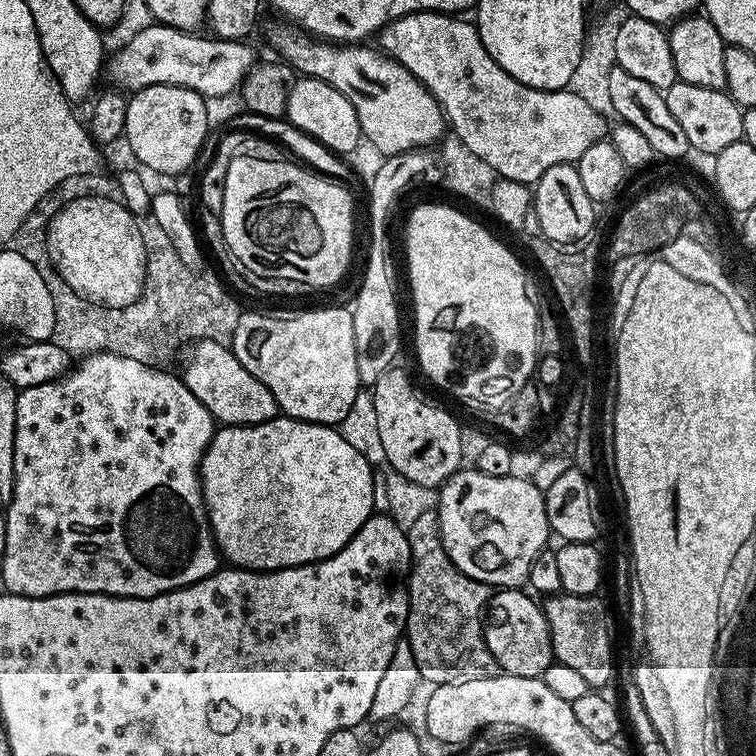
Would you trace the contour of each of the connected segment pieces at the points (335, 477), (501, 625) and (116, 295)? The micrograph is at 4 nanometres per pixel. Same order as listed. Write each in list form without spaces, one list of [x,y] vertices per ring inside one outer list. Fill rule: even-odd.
[[[283,414],[277,415],[274,420],[267,420],[261,424],[234,424],[231,426],[217,427],[216,433],[212,436],[212,441],[208,444],[208,448],[204,452],[204,457],[200,459],[200,489],[204,495],[204,505],[208,511],[208,521],[212,527],[212,536],[216,539],[216,547],[221,557],[229,565],[237,568],[247,568],[257,572],[275,572],[277,568],[297,568],[299,564],[314,564],[341,552],[350,542],[350,538],[354,538],[354,534],[358,534],[361,526],[374,514],[374,482],[372,481],[374,468],[368,465],[367,458],[369,457],[365,453],[354,450],[354,447],[350,446],[349,442],[346,442],[346,439],[343,438],[342,434],[335,427],[327,424],[311,424],[305,420],[293,420],[292,417]]]
[[[502,588],[493,591],[488,601],[484,618],[486,646],[490,654],[494,654],[497,669],[509,676],[543,677],[554,662],[552,639],[543,607],[531,598],[527,591],[519,588]]]
[[[80,196],[77,200],[69,199],[48,224],[47,245],[52,248],[49,257],[51,264],[60,269],[60,274],[68,276],[69,283],[82,293],[82,298],[94,298],[97,303],[106,301],[110,306],[115,306],[123,304],[133,296],[134,290],[138,288],[139,274],[145,268],[139,253],[142,228],[140,224],[136,225],[137,217],[127,210],[103,216],[100,212],[106,211],[107,208],[107,202],[100,196]]]

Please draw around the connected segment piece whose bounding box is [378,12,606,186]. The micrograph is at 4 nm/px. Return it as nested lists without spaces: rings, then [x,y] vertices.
[[[407,12],[380,29],[378,48],[424,83],[429,94],[439,102],[447,127],[456,131],[464,150],[482,158],[497,177],[532,186],[550,166],[578,161],[595,140],[605,139],[605,117],[585,99],[569,90],[547,92],[518,82],[490,58],[490,50],[482,46],[475,23],[460,19],[464,18],[442,12]]]

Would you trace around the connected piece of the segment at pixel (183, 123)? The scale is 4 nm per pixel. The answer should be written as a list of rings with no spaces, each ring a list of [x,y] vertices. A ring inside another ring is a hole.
[[[150,86],[127,97],[126,126],[122,136],[140,164],[164,176],[184,172],[196,160],[208,136],[208,108],[205,97],[182,86]]]

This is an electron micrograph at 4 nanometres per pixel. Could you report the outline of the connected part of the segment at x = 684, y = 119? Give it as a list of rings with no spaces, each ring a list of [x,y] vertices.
[[[679,78],[674,86],[663,89],[664,101],[670,109],[670,115],[682,126],[688,139],[689,149],[715,154],[726,150],[726,146],[734,146],[734,142],[744,139],[742,118],[744,113],[735,102],[728,97],[727,91],[706,90],[706,86],[694,86]]]

